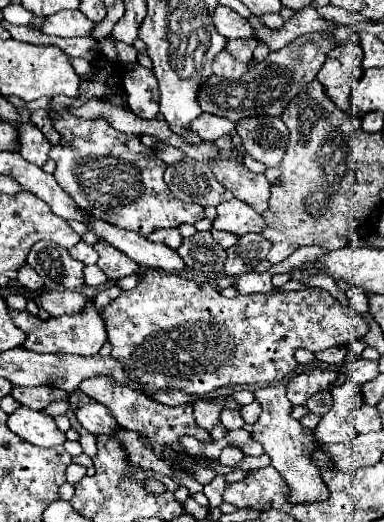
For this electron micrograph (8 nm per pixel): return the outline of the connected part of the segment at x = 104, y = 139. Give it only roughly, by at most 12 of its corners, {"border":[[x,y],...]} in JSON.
{"border":[[94,61],[80,95],[54,97],[58,185],[148,237],[204,219],[170,195],[166,163],[104,119],[72,117],[124,93],[124,65]]}

